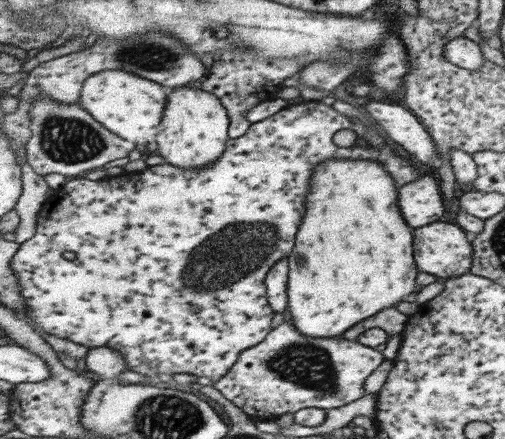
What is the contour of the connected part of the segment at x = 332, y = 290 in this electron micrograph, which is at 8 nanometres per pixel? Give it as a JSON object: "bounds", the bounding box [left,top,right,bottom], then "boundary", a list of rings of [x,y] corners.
{"bounds":[287,160,420,337],"boundary":[[[331,160],[318,166],[314,178],[311,179],[311,194],[308,196],[308,212],[307,217],[303,217],[307,221],[303,221],[303,229],[299,227],[297,245],[288,257],[290,261],[290,280],[289,280],[289,308],[287,309],[288,319],[295,323],[295,327],[299,329],[299,333],[307,335],[307,337],[339,337],[345,331],[349,331],[351,327],[355,327],[357,323],[377,315],[383,309],[389,307],[397,307],[401,301],[405,301],[411,293],[417,293],[417,275],[420,271],[415,265],[415,257],[413,257],[413,231],[411,227],[405,223],[401,211],[399,211],[399,191],[395,187],[395,178],[393,178],[384,169],[382,164],[366,160]]]}

